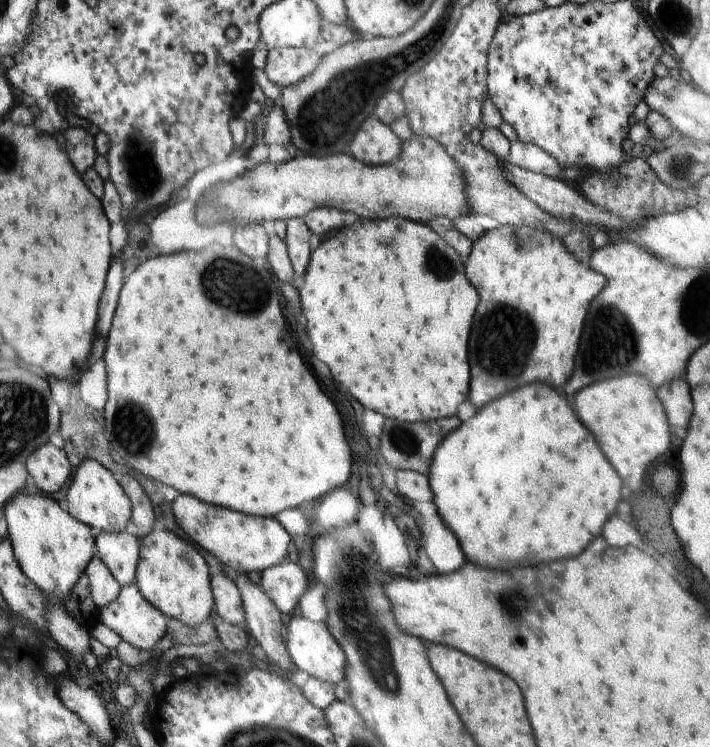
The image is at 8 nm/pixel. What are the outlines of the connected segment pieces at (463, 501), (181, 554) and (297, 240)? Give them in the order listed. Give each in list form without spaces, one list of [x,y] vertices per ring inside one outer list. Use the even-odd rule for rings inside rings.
[[[526,384],[494,402],[488,402],[482,406],[484,410],[476,412],[478,424],[474,424],[476,416],[470,418],[472,422],[462,422],[440,441],[434,452],[427,477],[440,516],[444,514],[444,522],[462,544],[466,558],[488,568],[502,570],[514,564],[538,564],[552,558],[580,554],[590,544],[590,540],[594,540],[592,536],[602,534],[604,522],[612,514],[616,515],[618,502],[626,494],[620,476],[604,458],[604,452],[600,450],[594,434],[578,420],[568,400],[548,384]],[[474,458],[478,462],[486,490],[474,488]],[[534,466],[536,476],[540,478],[538,482],[532,482],[528,490],[528,482],[522,482],[522,476],[528,468]]]
[[[167,529],[162,532],[152,530],[140,540],[135,583],[142,598],[167,618],[180,620],[191,629],[196,630],[202,622],[210,621],[215,602],[204,556],[192,544]]]
[[[298,217],[288,219],[286,226],[286,238],[284,241],[287,246],[290,262],[293,266],[293,271],[300,281],[304,279],[304,274],[306,274],[310,262],[310,252],[312,250],[310,249],[308,240],[312,234],[306,224],[304,224],[303,219]]]

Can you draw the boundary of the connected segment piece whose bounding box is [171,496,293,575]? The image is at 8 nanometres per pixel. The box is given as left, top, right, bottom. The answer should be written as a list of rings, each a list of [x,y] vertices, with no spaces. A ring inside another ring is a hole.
[[[177,496],[172,502],[172,512],[178,527],[185,530],[193,541],[210,552],[222,567],[232,574],[247,575],[252,570],[264,569],[287,560],[293,554],[292,537],[274,517],[257,517],[212,506],[192,496]]]

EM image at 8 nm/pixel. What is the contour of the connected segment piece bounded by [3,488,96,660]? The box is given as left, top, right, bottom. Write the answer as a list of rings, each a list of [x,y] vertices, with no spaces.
[[[31,488],[14,495],[4,507],[3,516],[8,524],[6,536],[12,542],[20,570],[48,598],[46,630],[49,636],[69,654],[83,660],[84,654],[91,652],[91,633],[64,610],[64,600],[96,554],[91,528],[72,518],[59,502]]]

